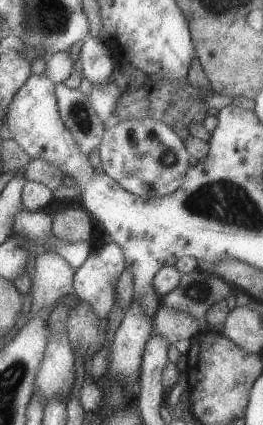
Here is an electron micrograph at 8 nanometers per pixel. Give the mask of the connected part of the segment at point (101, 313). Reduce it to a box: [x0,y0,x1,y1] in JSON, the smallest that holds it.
[72,237,124,322]

